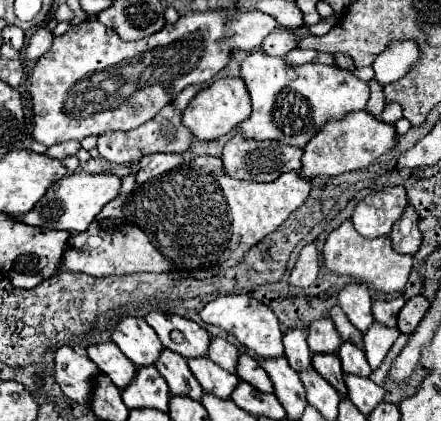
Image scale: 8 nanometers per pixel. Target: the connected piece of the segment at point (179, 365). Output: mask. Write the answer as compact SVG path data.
M164 348L160 358L156 360L156 368L166 378L172 396L190 396L194 400L202 398L200 382L190 372L186 358L182 358L178 352Z

